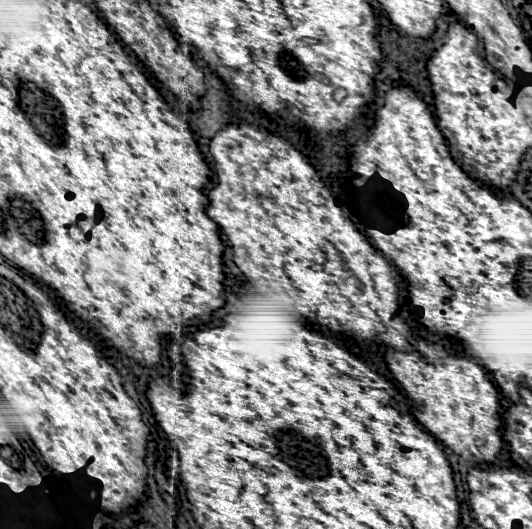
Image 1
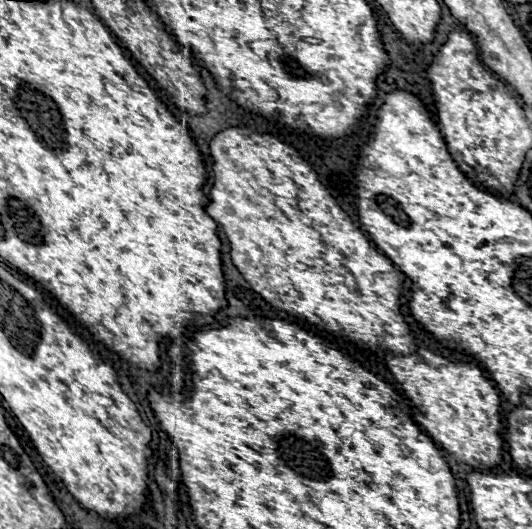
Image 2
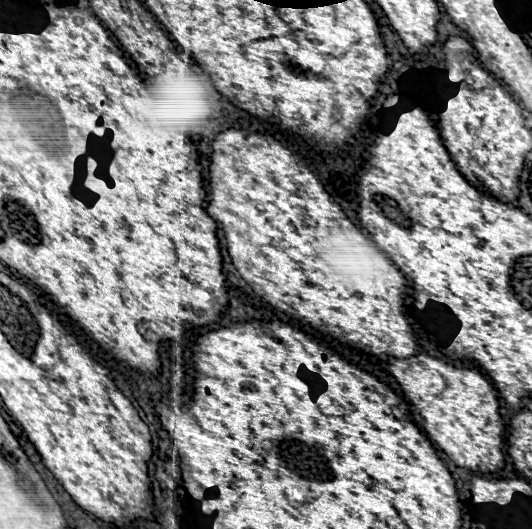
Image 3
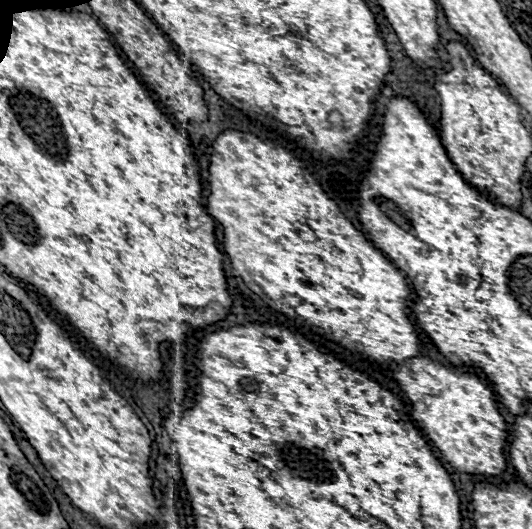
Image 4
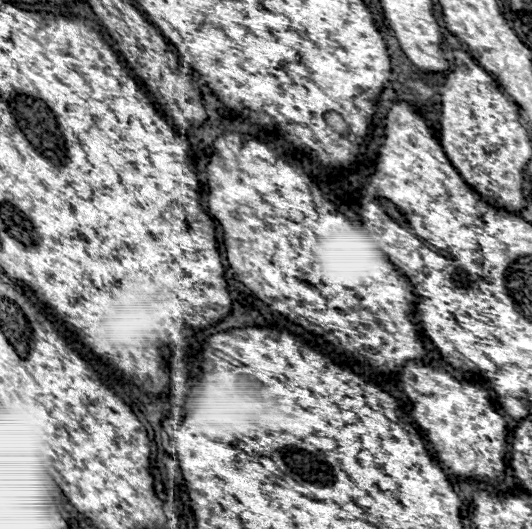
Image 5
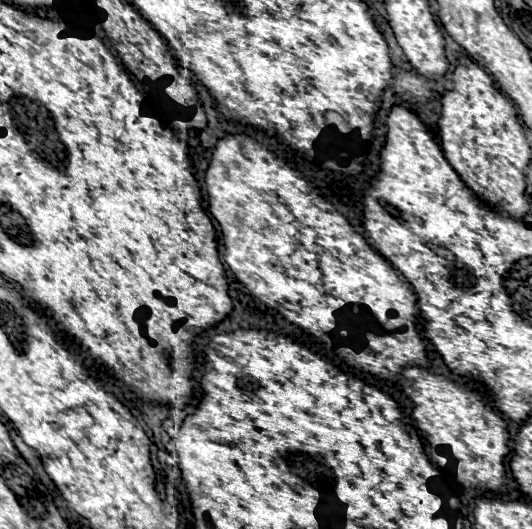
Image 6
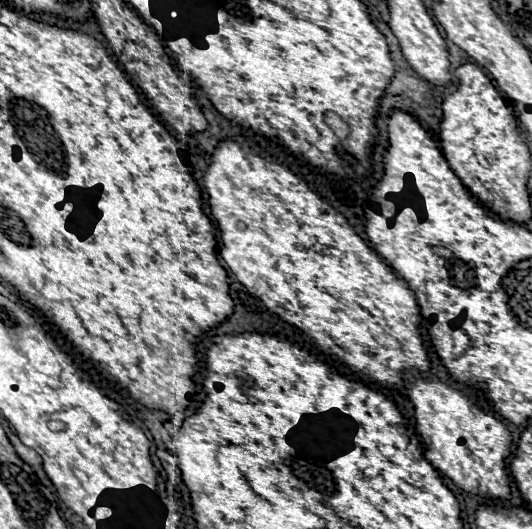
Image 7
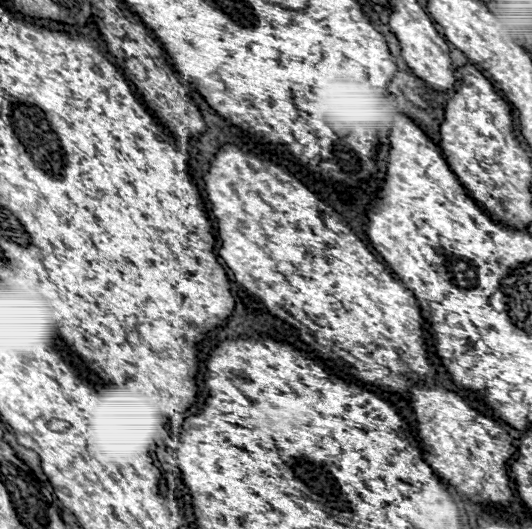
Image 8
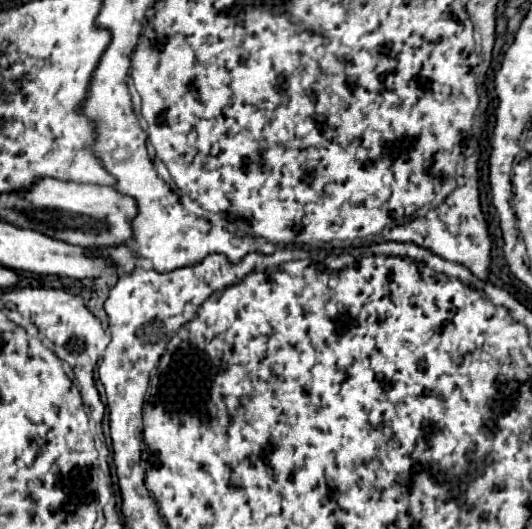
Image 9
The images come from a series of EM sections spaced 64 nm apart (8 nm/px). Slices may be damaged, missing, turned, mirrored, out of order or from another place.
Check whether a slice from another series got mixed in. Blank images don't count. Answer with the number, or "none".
9

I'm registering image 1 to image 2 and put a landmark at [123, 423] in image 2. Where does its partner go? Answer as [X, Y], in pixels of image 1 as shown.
[123, 423]

